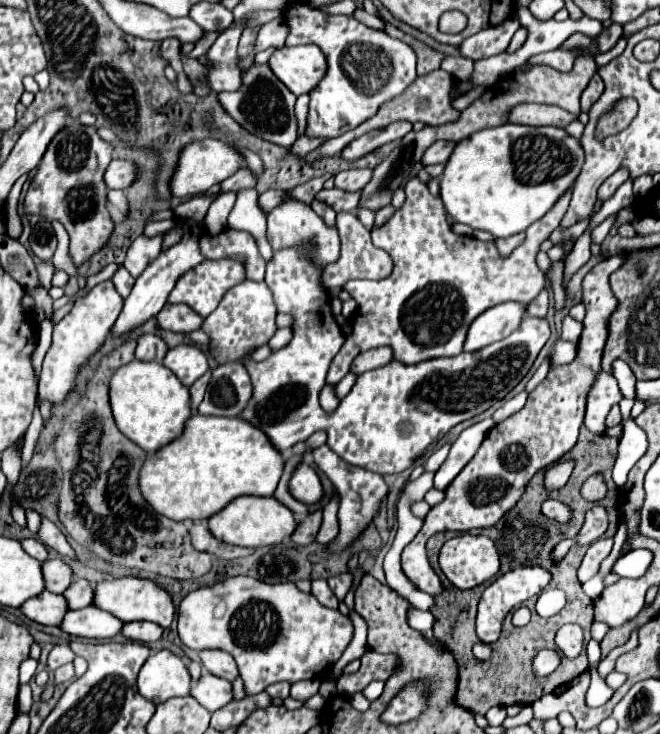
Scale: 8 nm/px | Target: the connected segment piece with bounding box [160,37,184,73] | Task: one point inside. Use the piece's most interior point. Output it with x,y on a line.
170,47

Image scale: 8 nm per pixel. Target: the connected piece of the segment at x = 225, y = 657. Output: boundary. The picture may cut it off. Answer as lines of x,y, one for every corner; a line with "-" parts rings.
206,649
206,651
200,651
200,659
202,659
204,669
210,671
212,675
216,675
216,677
222,677
222,679
228,679
228,681
234,681
238,677
236,661
224,651

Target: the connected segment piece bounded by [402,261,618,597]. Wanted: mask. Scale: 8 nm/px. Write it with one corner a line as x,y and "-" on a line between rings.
604,261
584,277
582,303
586,307
586,317
576,359
568,365
552,369
548,377
528,395
526,405
518,413
492,427
492,433
488,431
476,455
446,489
446,499
428,511
422,529
404,547
402,571
420,591
432,597
444,591
440,577
434,573
426,557
426,541
432,535
444,531
466,533
494,525
500,517
504,517
504,513
508,513
508,509
512,509
512,505
516,505
516,501
520,501
528,481
540,469
558,463
576,445
578,431
584,423
586,399
600,373
600,357
604,353
604,341
608,339
608,317
612,317
618,307
618,301
606,283

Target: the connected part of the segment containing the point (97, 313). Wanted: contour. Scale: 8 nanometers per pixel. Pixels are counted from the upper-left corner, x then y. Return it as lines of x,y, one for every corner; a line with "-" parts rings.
112,281
98,283
96,287
88,289
82,297
76,299
74,307
68,315
64,315
62,321
54,325
54,337
52,345
44,357
42,373
40,373
40,391
38,391
38,405
42,401
50,401
50,405
58,405
68,399
68,393
76,389
76,377
84,363
88,363
98,349
104,345
106,335
114,321
118,319
122,311
124,299
120,293
116,293

